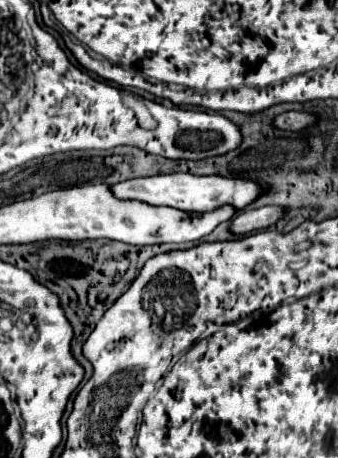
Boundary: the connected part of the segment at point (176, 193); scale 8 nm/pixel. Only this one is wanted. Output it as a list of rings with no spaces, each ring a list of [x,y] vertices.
[[[169,174],[169,176],[149,176],[117,182],[109,186],[115,198],[119,200],[139,200],[151,206],[171,206],[185,212],[211,212],[225,204],[243,210],[261,194],[261,186],[253,182],[243,182],[235,178],[217,178],[217,176],[195,176],[195,174]]]

